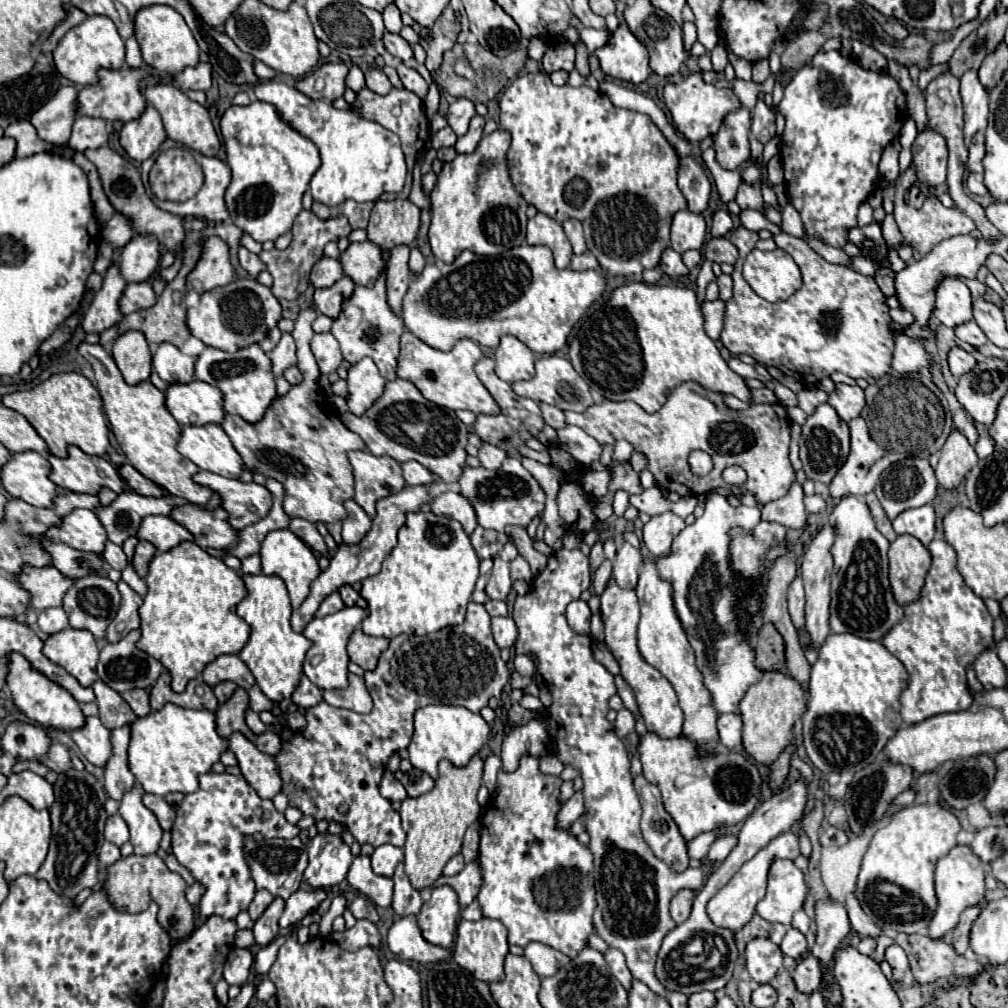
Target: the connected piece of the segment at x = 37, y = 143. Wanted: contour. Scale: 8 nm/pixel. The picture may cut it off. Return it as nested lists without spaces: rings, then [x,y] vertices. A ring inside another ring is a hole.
[[[26,119],[10,123],[4,131],[4,135],[16,139],[16,157],[30,157],[42,151],[50,151],[50,143],[38,139],[38,133],[34,131],[34,125]]]

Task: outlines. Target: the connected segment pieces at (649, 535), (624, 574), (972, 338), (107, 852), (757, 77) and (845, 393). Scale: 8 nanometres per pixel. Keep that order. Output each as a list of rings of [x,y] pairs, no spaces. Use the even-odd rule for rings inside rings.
[[[670,511],[656,515],[644,525],[644,543],[656,557],[670,555],[674,535],[678,535],[682,527],[686,527],[684,519]]]
[[[624,543],[618,549],[614,563],[614,581],[624,589],[634,589],[638,583],[638,569],[642,565],[642,555],[630,543]]]
[[[968,321],[968,323],[964,323],[964,325],[958,325],[958,327],[956,327],[956,337],[958,337],[960,341],[970,343],[972,347],[980,347],[980,345],[986,345],[986,343],[988,343],[986,335],[982,333],[982,329],[980,329],[974,321]]]
[[[106,841],[106,843],[102,845],[102,851],[100,851],[100,855],[98,855],[98,861],[100,861],[102,865],[112,865],[112,863],[116,863],[120,857],[122,857],[122,855],[120,855],[120,849]]]
[[[762,59],[762,61],[758,61],[758,63],[754,63],[752,65],[752,79],[754,79],[754,83],[764,83],[768,77],[770,77],[770,67],[768,67],[768,61],[766,59]]]
[[[838,383],[836,391],[832,391],[828,395],[828,405],[832,405],[836,409],[838,417],[848,423],[854,417],[858,417],[860,411],[864,409],[864,405],[866,405],[864,403],[864,391],[858,385],[850,387],[850,385]]]

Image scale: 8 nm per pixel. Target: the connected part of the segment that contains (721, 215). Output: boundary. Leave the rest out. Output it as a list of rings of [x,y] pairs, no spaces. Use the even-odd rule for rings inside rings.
[[[718,211],[714,215],[714,221],[712,221],[712,237],[724,237],[728,235],[732,229],[732,219],[730,219],[730,213],[728,211]]]

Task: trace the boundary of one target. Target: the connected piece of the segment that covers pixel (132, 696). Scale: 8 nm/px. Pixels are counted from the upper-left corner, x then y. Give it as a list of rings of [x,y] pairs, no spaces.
[[[130,689],[122,693],[122,699],[132,707],[132,711],[138,717],[144,717],[150,713],[150,701],[148,701],[148,693],[144,689]]]

